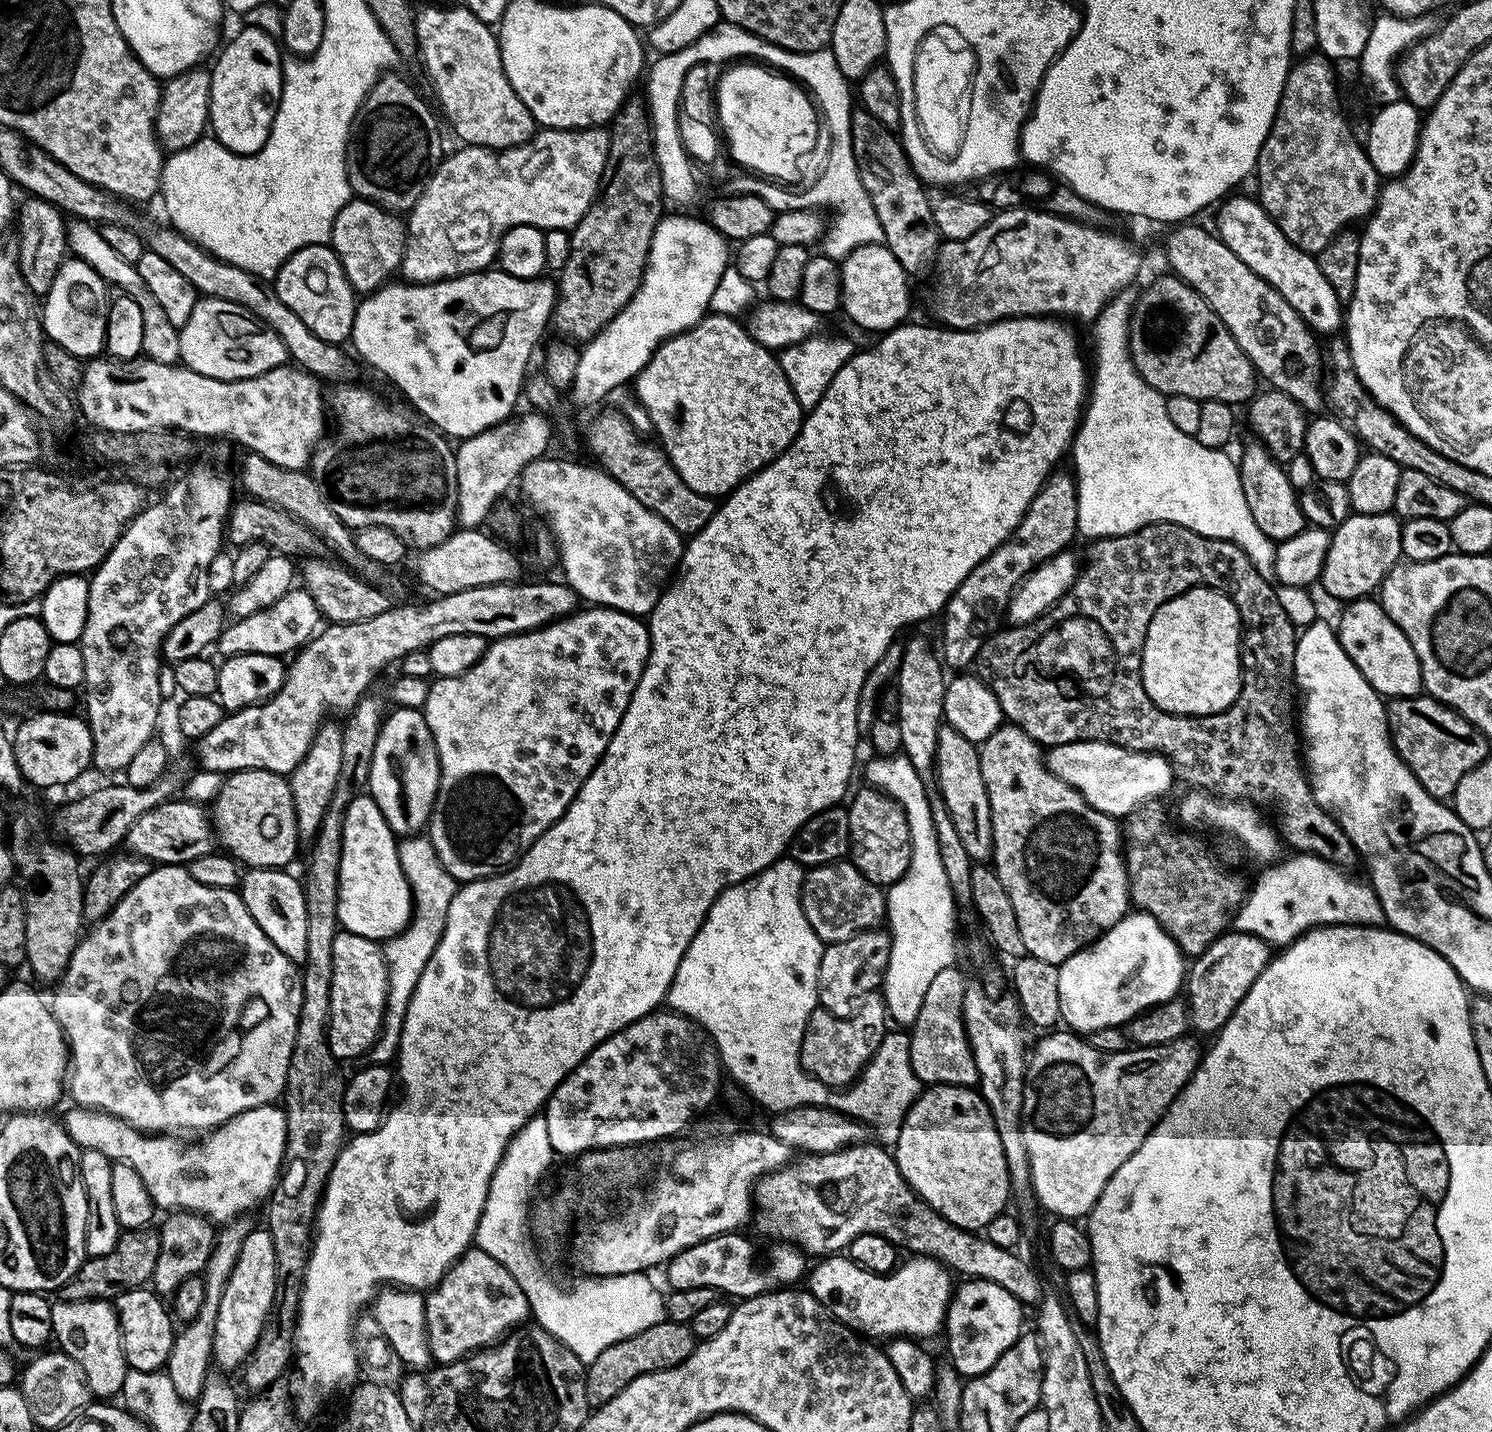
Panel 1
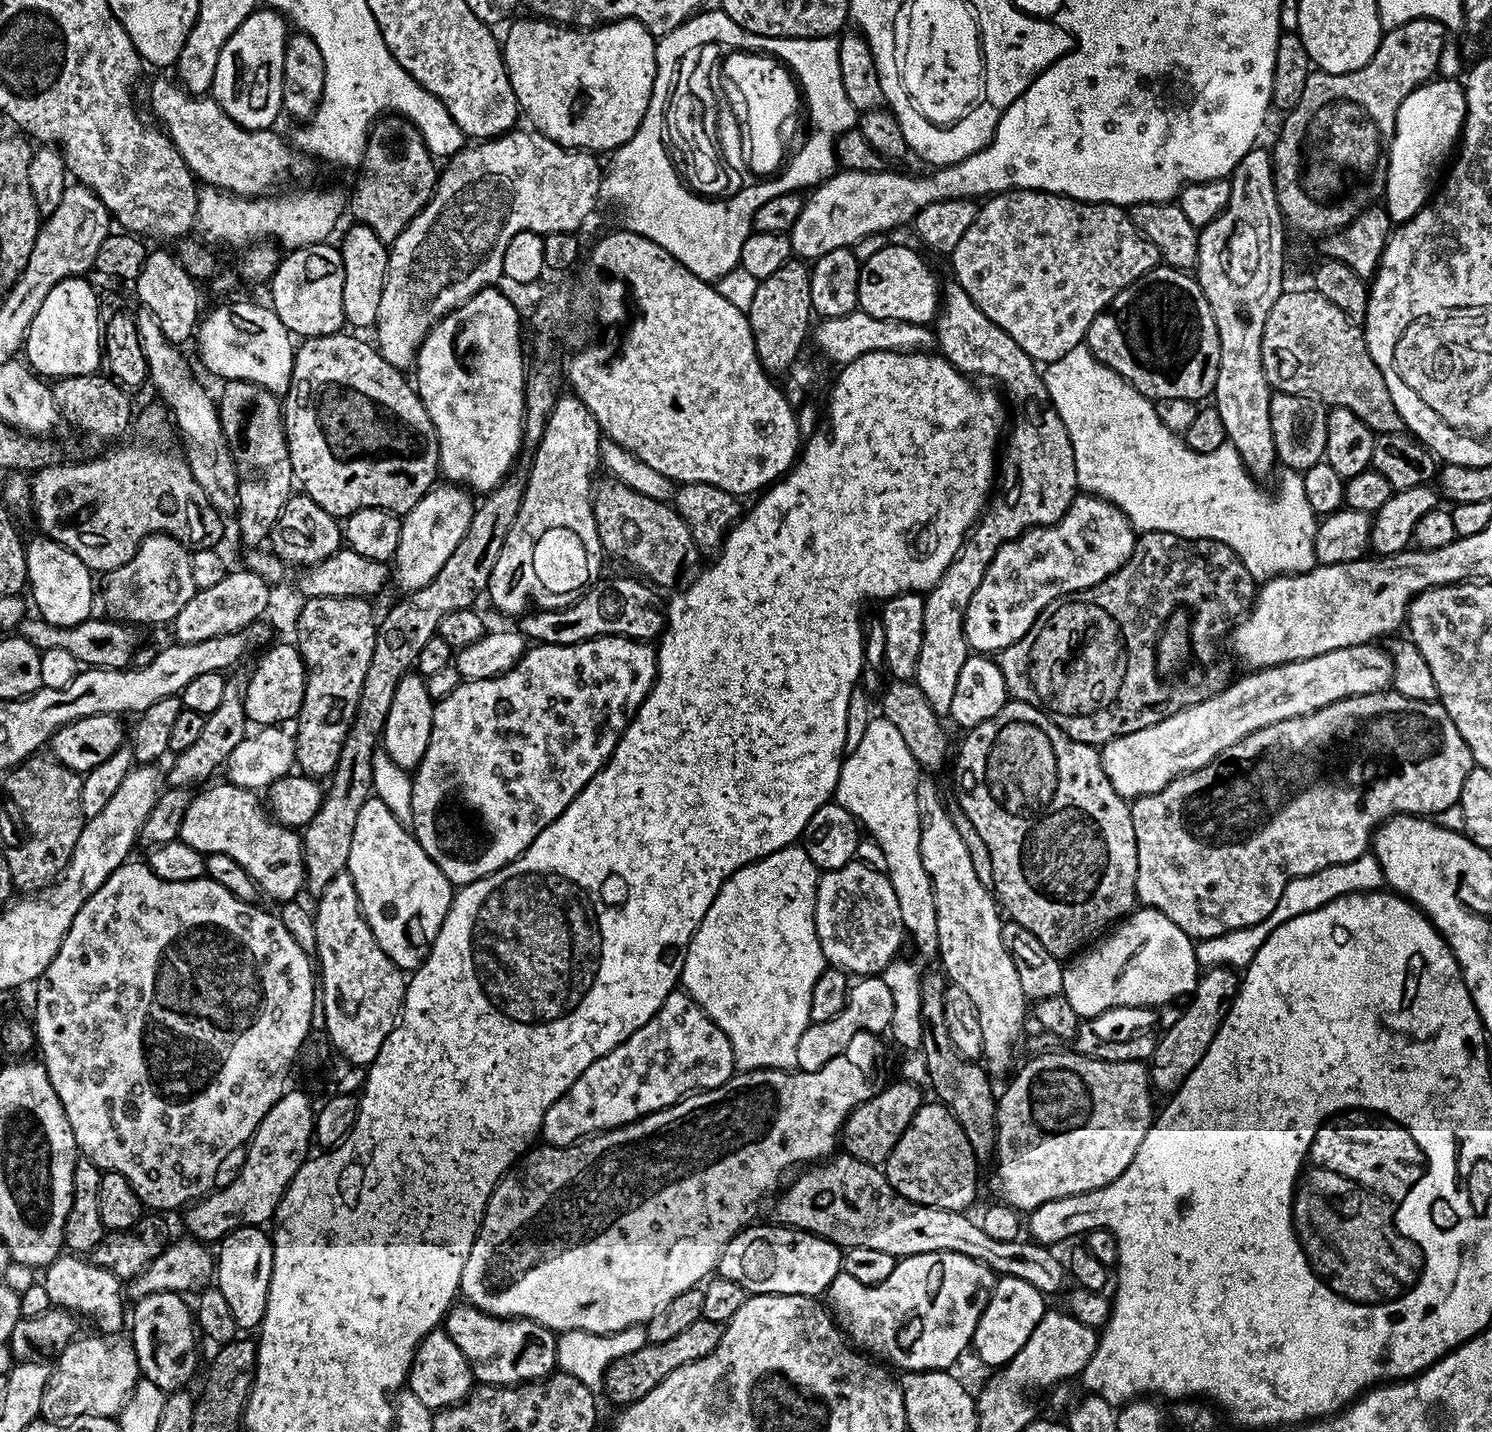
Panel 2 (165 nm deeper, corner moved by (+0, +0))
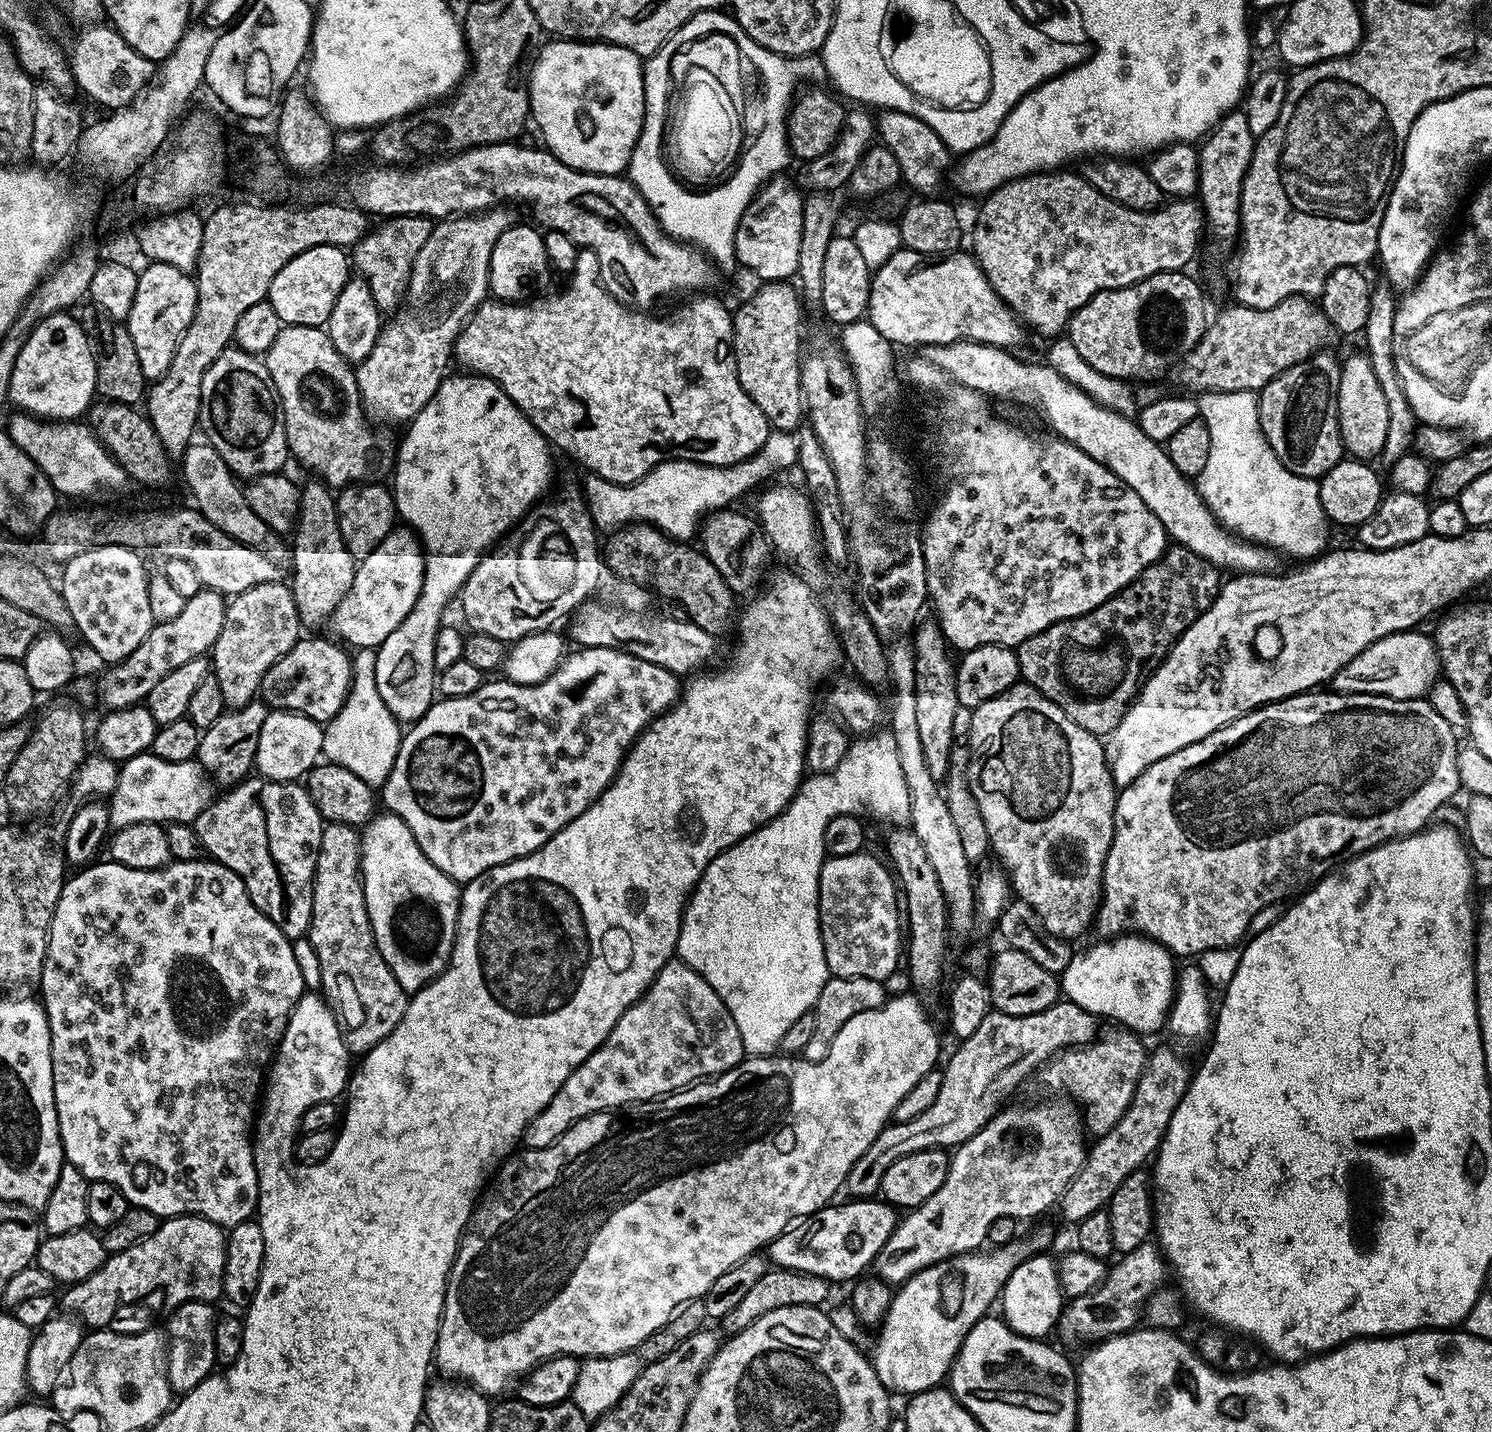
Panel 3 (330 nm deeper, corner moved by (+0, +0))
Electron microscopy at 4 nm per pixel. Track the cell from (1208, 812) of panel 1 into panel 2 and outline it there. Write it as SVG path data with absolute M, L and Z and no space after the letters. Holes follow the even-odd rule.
M1385 690L1374 694L1351 696L1345 700L1334 702L1330 706L1322 706L1310 714L1302 714L1298 718L1286 718L1286 722L1274 722L1274 726L1266 726L1262 730L1254 730L1254 734L1246 734L1242 742L1234 742L1222 754L1215 756L1206 766L1197 772L1184 772L1171 780L1166 787L1149 796L1137 796L1131 801L1132 821L1134 822L1134 838L1138 850L1138 870L1136 871L1136 898L1145 908L1156 908L1178 930L1192 937L1193 941L1209 940L1239 928L1249 928L1262 922L1278 906L1278 898L1282 898L1282 890L1294 878L1302 878L1306 874L1314 874L1318 870L1326 870L1326 866L1338 866L1346 862L1354 862L1369 851L1372 837L1377 828L1392 816L1435 817L1435 812L1444 812L1447 808L1455 809L1460 803L1462 782L1466 782L1466 774L1474 767L1474 761L1462 734L1458 734L1458 726L1446 714L1446 710L1438 702L1406 698L1395 690Z

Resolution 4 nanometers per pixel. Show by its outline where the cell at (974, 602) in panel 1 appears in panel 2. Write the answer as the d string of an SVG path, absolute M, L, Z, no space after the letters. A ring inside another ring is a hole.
M954 278L943 281L934 331L939 355L969 378L993 376L1008 391L1007 399L1024 408L1028 415L1013 428L1011 425L1007 433L1002 463L998 468L1002 477L999 491L991 497L980 519L973 524L946 574L942 574L938 583L924 596L922 651L918 654L914 683L937 715L944 718L948 716L950 702L954 702L958 674L962 674L962 666L970 655L964 633L966 606L970 606L974 590L982 586L982 578L986 578L986 570L990 562L994 562L994 554L1006 542L1018 538L1030 528L1045 528L1058 523L1076 500L1080 483L1070 434L1066 434L1066 426L1062 426L1062 418L1058 418L1053 408L1045 407L1049 403L1048 391L1037 361L1032 360L1030 354L1026 354L1026 350L1022 350L1006 330L1002 330L1002 326L986 318L986 314L974 306L974 298L970 298Z

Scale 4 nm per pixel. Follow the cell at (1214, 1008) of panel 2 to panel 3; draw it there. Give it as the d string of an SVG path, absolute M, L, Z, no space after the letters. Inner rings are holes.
M1160 1048L1153 1056L1151 1053L1147 1057L1134 1098L1130 1106L1126 1106L1126 1114L1122 1114L1116 1125L1095 1141L1093 1148L1091 1145L1087 1149L1080 1172L1060 1195L1058 1209L1069 1220L1069 1225L1075 1226L1082 1218L1090 1218L1090 1214L1107 1209L1110 1198L1114 1198L1114 1190L1118 1190L1130 1174L1141 1171L1144 1163L1147 1160L1149 1163L1160 1151L1170 1118L1174 1118L1174 1110L1178 1102L1182 1102L1193 1075L1193 1069L1188 1069L1186 1061L1179 1060L1172 1048Z

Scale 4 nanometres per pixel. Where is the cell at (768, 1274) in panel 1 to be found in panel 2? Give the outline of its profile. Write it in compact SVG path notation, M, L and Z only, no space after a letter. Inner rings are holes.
M775 1222L769 1224L753 1223L743 1228L722 1250L718 1265L718 1274L728 1278L730 1282L738 1282L745 1293L753 1296L777 1296L778 1294L794 1294L795 1296L819 1297L827 1293L830 1282L842 1270L842 1250L834 1242L821 1236L804 1232L801 1228L789 1228Z

